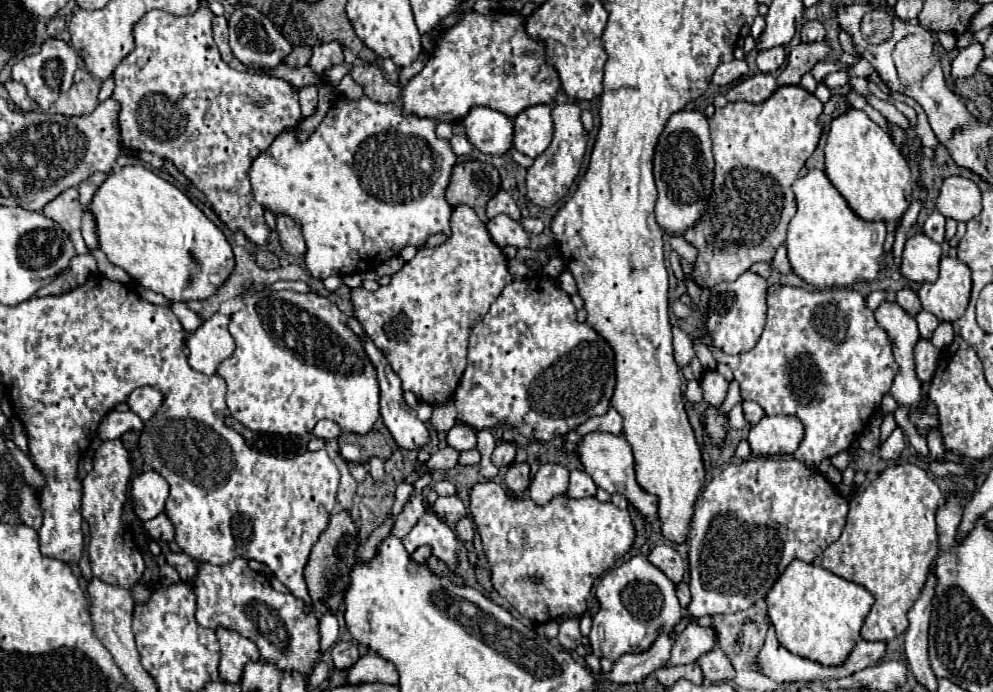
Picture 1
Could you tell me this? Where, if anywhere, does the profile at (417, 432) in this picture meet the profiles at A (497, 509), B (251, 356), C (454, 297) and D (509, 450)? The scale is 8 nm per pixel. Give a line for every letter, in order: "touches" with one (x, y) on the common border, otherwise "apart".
A: apart
B: touches (375, 372)
C: touches (387, 361)
D: apart

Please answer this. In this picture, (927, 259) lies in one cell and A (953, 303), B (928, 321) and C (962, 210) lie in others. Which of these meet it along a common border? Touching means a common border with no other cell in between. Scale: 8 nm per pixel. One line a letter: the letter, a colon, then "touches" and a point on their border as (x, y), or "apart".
A: touches (938, 272)
B: apart
C: apart

